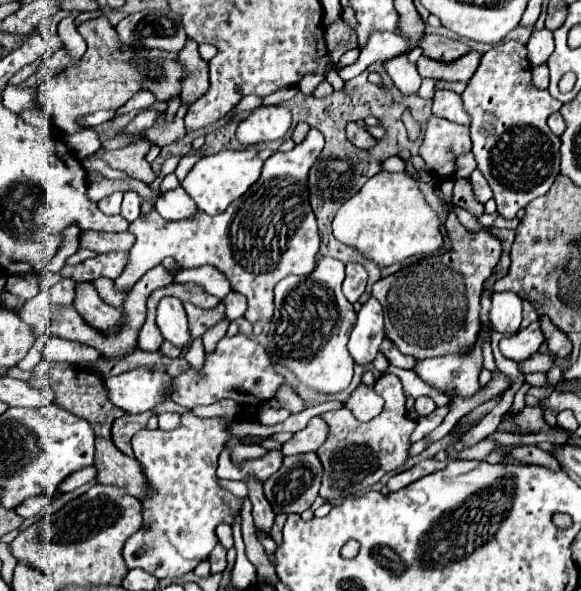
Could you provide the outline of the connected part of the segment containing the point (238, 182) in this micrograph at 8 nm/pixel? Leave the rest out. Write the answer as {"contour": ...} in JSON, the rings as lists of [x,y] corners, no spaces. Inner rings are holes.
{"contour":[[[247,147],[243,151],[223,149],[215,155],[203,157],[185,177],[181,187],[189,193],[189,197],[197,203],[197,207],[207,215],[217,215],[225,211],[235,199],[239,199],[261,175],[263,161],[259,159],[259,151],[255,147]]]}

